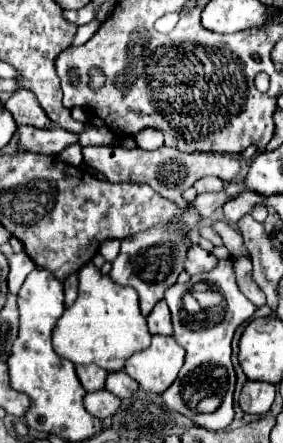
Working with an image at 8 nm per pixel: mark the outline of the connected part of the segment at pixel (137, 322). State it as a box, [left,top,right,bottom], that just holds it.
[54,264,152,372]

